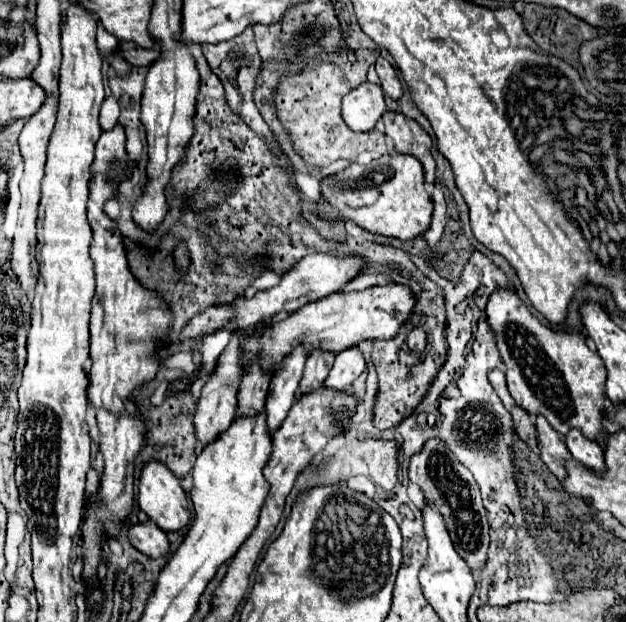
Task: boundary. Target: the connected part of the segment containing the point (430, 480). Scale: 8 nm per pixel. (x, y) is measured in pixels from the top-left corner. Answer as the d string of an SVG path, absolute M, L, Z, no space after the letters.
M430 438L424 442L422 450L412 456L408 472L410 472L410 480L422 488L424 498L434 500L434 504L442 512L456 552L466 560L466 564L472 570L480 570L482 564L486 564L484 560L486 560L490 536L488 536L486 508L482 506L480 490L470 470L458 462L458 458L452 454L446 442L438 438Z

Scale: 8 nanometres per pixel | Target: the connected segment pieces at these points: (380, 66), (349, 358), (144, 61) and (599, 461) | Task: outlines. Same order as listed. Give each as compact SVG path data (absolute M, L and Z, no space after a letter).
M378 58L378 60L376 60L376 72L378 72L378 78L380 78L380 84L382 84L384 92L386 92L388 96L392 96L394 100L402 98L402 94L404 94L402 82L398 80L398 76L396 76L392 64L390 64L388 60L384 60L384 58Z
M348 348L346 352L340 352L336 356L336 362L334 362L324 386L344 392L354 384L354 380L364 372L364 368L366 368L366 364L364 364L362 352L358 348Z
M118 42L118 54L130 66L150 66L158 58L156 48L140 48L134 42Z
M570 430L566 434L566 446L574 460L578 460L584 466L598 470L598 472L604 470L604 450L594 440L582 436L582 432Z

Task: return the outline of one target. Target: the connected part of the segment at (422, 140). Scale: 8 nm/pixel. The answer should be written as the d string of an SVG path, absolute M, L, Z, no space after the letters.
M384 112L384 132L388 138L392 138L396 152L400 154L410 154L418 158L424 166L424 176L428 184L434 184L434 170L436 162L430 154L432 140L430 136L420 128L418 122L408 120L400 112Z

